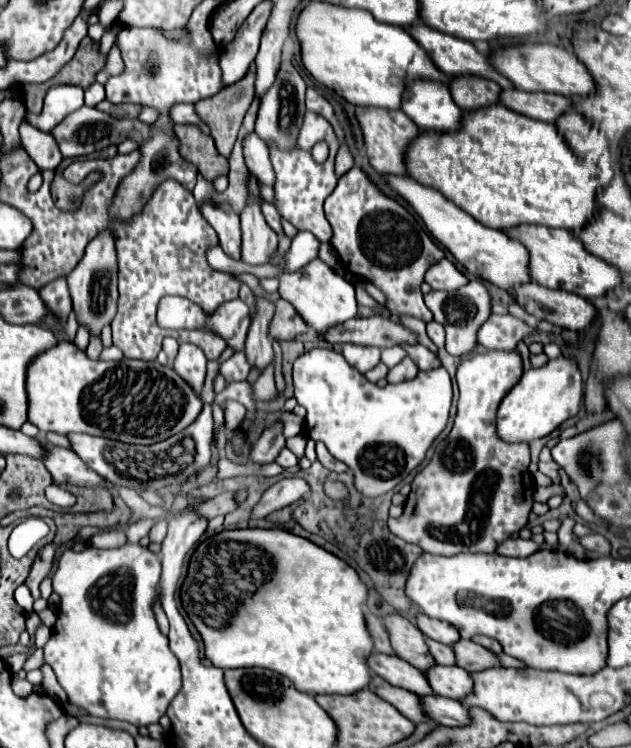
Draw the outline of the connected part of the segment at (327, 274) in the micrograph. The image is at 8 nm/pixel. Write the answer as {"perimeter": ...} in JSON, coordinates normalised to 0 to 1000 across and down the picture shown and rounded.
{"perimeter":[[[501,346],[482,360],[469,365],[450,365],[444,373],[444,394],[447,400],[460,402],[469,416],[479,421],[479,426],[507,448],[513,448],[526,434],[548,432],[561,424],[567,424],[567,405],[561,394],[561,384],[539,368],[532,368],[513,349]]]}

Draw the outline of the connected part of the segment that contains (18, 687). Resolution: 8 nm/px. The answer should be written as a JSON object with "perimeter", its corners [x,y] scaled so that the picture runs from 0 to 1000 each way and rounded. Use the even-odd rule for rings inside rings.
{"perimeter":[[[19,905],[19,921],[22,921],[22,926],[25,926],[29,932],[41,932],[44,926],[51,926],[54,916],[51,916],[51,913],[44,913],[41,908],[29,908],[29,905]]]}

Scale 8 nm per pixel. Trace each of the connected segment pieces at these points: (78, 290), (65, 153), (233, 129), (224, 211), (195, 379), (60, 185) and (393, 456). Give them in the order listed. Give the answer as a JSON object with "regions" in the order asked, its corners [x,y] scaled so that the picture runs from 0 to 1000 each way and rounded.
{"regions":[[[[171,303],[158,309],[136,330],[130,349],[114,360],[108,368],[108,384],[117,402],[117,416],[127,434],[143,437],[146,448],[155,448],[165,434],[171,434],[184,418],[184,400],[187,400],[187,344],[184,344],[184,325],[181,325],[181,306]]],[[[133,140],[124,148],[117,148],[114,154],[108,154],[98,164],[92,164],[79,178],[89,186],[98,210],[130,210],[130,207],[143,207],[149,202],[158,202],[171,194],[193,191],[197,186],[206,186],[206,183],[216,186],[219,191],[228,191],[238,180],[238,167],[231,167],[219,159],[181,159],[171,151],[155,148],[152,143]]],[[[406,84],[396,87],[393,98],[390,98],[380,108],[374,108],[374,111],[355,116],[345,127],[330,130],[330,132],[320,132],[317,138],[307,140],[307,143],[311,143],[311,151],[317,154],[317,159],[333,170],[336,183],[339,183],[339,189],[342,189],[342,199],[345,199],[349,207],[355,207],[358,213],[361,213],[365,205],[368,205],[368,197],[371,197],[371,191],[374,191],[374,180],[377,180],[377,172],[380,172],[380,167],[384,167],[384,159],[387,159],[387,154],[390,154],[390,148],[393,148],[393,143],[396,143],[396,138],[399,138],[399,132],[403,132],[403,108],[406,108]]],[[[365,274],[355,277],[320,277],[320,290],[333,298],[333,303],[345,311],[352,333],[368,344],[380,346],[380,328],[384,328],[384,309],[380,309],[380,290],[368,282]]],[[[285,459],[282,475],[276,480],[276,493],[292,509],[298,509],[317,525],[326,504],[326,480],[317,464],[304,459]]],[[[90,223],[90,231],[81,246],[81,259],[89,269],[89,275],[100,282],[114,278],[114,267],[128,265],[136,253],[158,239],[158,231],[144,231],[127,247],[119,249],[101,241],[98,229],[101,223]]],[[[494,467],[466,483],[466,531],[485,544],[485,582],[510,590],[520,603],[561,632],[564,654],[580,664],[599,664],[637,646],[672,614],[685,590],[704,576],[716,544],[716,512],[704,491],[666,496],[656,507],[640,512],[618,512],[599,517],[586,512],[571,496],[555,491],[548,480],[529,467]]]]}

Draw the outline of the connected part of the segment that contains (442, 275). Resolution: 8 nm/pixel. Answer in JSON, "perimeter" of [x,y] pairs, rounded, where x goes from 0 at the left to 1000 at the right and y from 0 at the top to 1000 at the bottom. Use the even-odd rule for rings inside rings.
{"perimeter":[[[700,346],[681,362],[675,362],[675,378],[681,378],[685,386],[719,389],[739,381],[742,370],[732,362],[726,362],[726,357],[713,346]]]}

